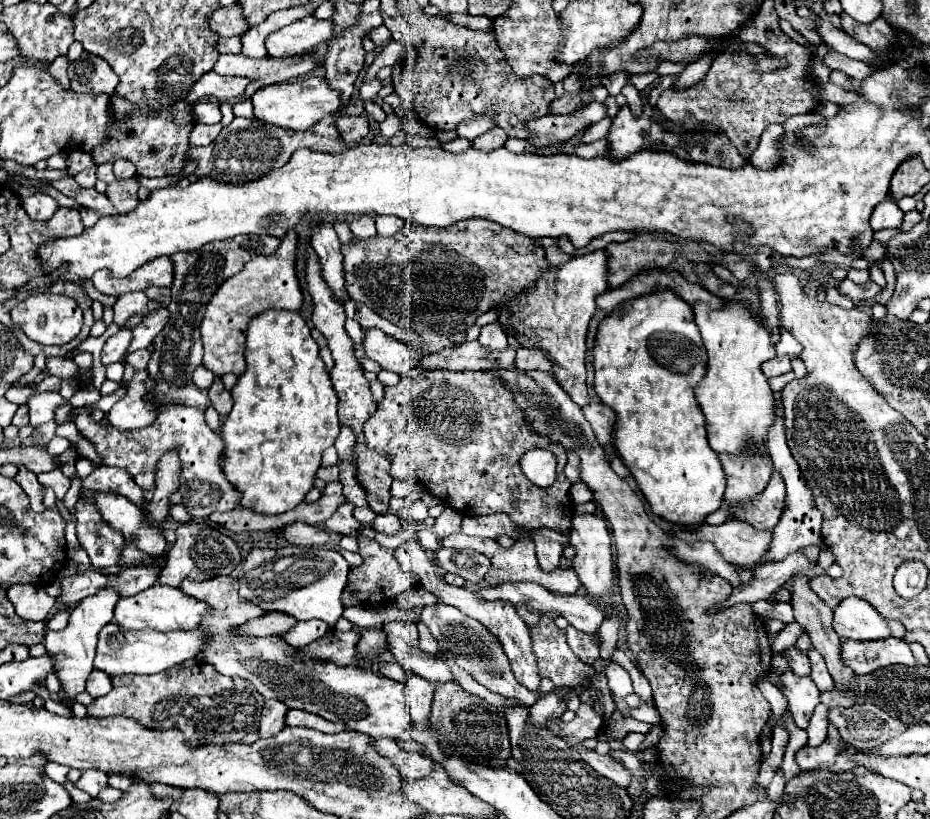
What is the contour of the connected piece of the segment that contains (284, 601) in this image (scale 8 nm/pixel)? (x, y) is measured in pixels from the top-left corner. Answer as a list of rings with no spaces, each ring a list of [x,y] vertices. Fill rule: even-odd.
[[[287,546],[279,550],[255,548],[239,570],[239,594],[269,612],[287,612],[297,620],[319,618],[333,626],[343,612],[341,592],[347,584],[349,564],[337,550]]]

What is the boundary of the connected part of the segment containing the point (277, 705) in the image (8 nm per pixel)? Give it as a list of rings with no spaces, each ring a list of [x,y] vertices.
[[[265,700],[261,724],[259,724],[259,738],[271,738],[285,728],[285,714],[287,706],[279,700]]]

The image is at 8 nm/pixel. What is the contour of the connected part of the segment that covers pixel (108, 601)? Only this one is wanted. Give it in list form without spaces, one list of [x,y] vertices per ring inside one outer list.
[[[111,586],[101,588],[101,592],[95,592],[95,596],[89,596],[87,600],[81,600],[77,608],[69,616],[69,624],[61,632],[47,632],[45,636],[45,648],[47,656],[55,660],[55,674],[61,682],[61,690],[67,692],[65,706],[73,706],[73,700],[79,692],[85,690],[87,676],[93,670],[93,658],[95,658],[95,646],[97,646],[97,634],[99,630],[113,620],[113,606],[119,600],[119,592],[115,592]]]

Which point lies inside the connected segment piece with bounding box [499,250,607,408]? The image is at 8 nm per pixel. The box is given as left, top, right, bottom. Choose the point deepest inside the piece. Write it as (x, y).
(553, 316)

